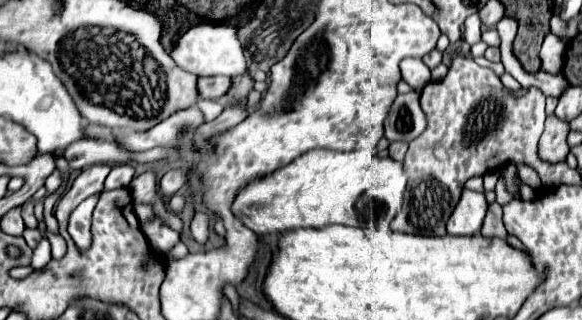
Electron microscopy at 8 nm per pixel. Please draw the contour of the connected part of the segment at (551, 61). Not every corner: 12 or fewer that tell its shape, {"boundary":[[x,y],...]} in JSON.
{"boundary":[[551,31],[543,39],[543,71],[563,69],[563,41]]}

